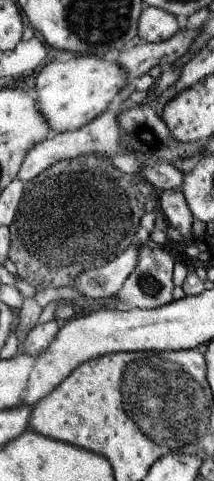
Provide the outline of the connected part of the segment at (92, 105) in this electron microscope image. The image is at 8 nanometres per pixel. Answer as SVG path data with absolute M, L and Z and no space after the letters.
M91 54L73 57L63 63L52 60L35 77L35 99L40 114L46 119L52 133L74 130L101 114L129 81L115 61L106 61Z

